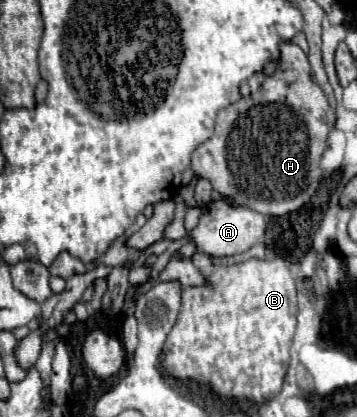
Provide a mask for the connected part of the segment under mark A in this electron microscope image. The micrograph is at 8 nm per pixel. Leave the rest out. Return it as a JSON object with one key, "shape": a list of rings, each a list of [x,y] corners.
{"shape":[[[220,199],[212,201],[206,209],[202,209],[198,225],[188,235],[196,243],[198,253],[204,253],[208,257],[226,257],[244,253],[252,245],[264,241],[264,231],[266,231],[266,217],[262,213],[256,213],[242,205],[230,205],[226,199]]]}

